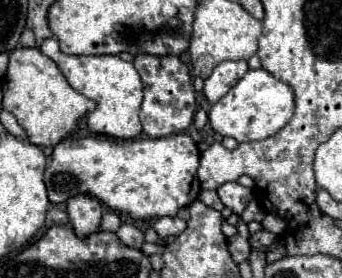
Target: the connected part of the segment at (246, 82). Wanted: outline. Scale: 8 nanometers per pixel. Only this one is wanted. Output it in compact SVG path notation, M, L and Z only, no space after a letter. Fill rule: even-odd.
M247 70L247 74L217 102L209 112L209 124L221 136L231 136L237 142L265 140L281 130L293 116L295 94L293 88L277 80L267 70Z

